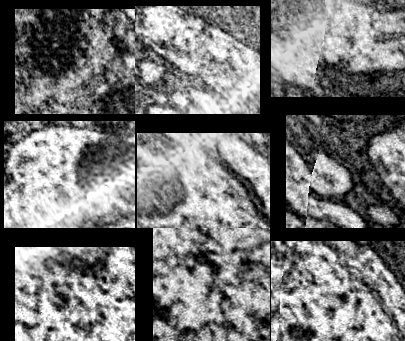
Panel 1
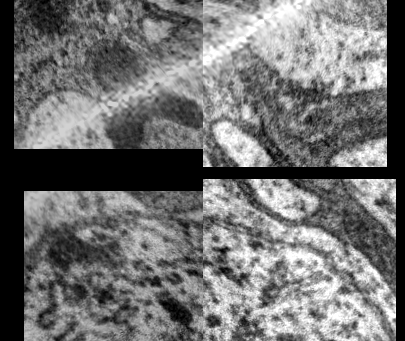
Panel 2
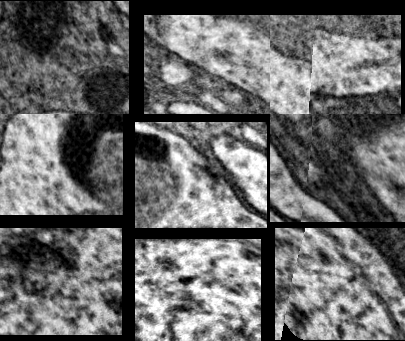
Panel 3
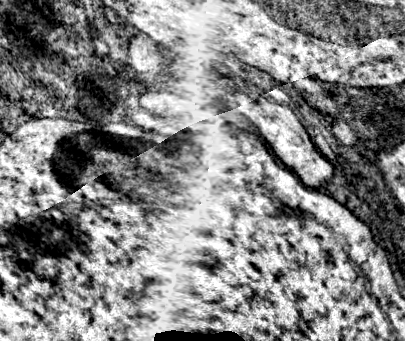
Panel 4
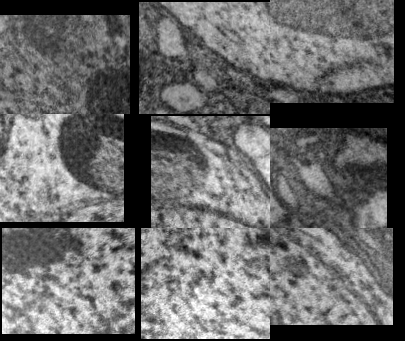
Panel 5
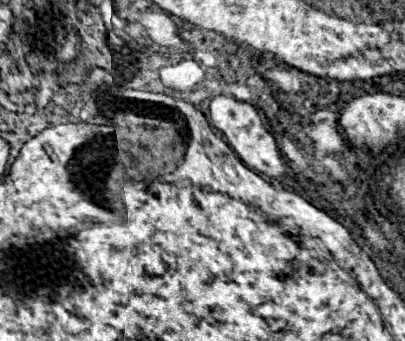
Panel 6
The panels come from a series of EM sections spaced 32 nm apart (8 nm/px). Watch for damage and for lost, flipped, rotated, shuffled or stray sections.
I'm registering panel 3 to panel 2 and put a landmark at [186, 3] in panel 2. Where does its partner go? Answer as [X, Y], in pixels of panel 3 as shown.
[200, 54]

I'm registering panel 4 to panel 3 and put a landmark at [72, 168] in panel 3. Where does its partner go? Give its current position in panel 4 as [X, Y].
[63, 175]

